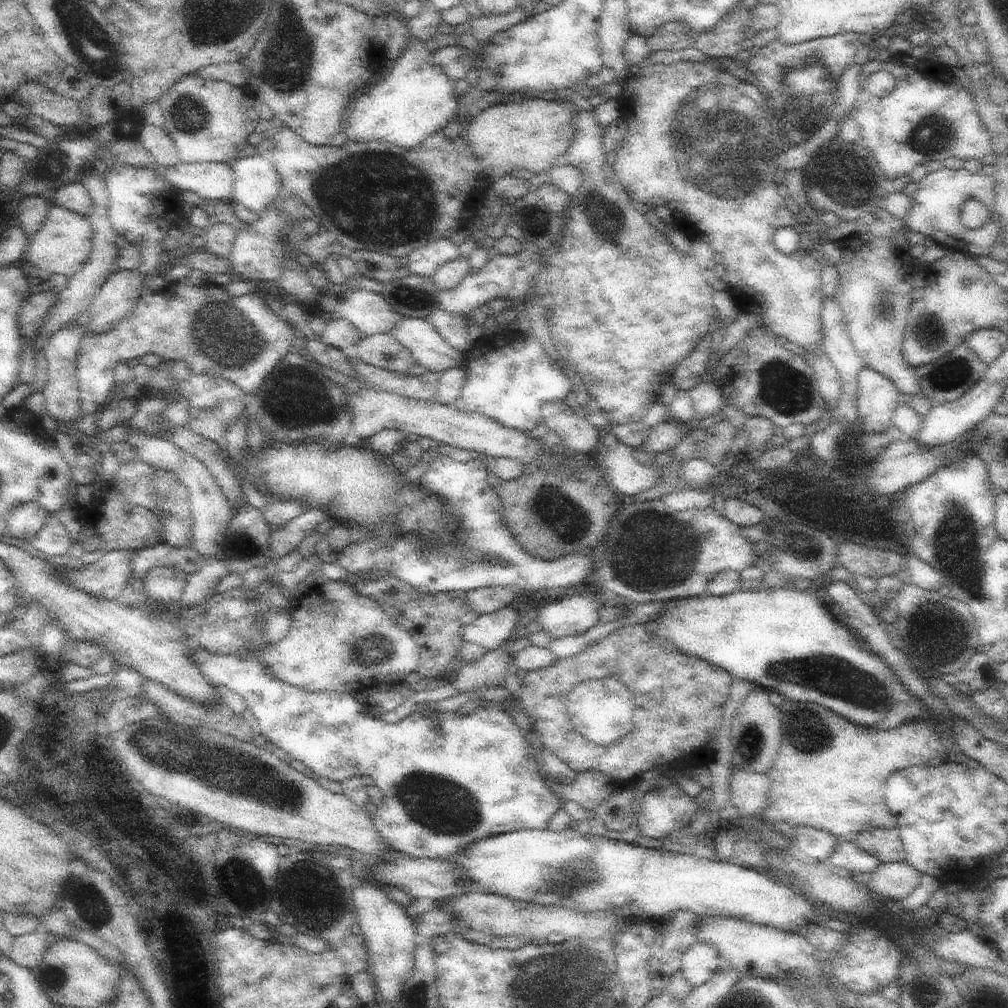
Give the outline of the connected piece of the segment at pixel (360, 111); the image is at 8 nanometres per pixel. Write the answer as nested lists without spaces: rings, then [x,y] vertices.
[[[411,35],[401,56],[389,64],[387,78],[353,99],[352,114],[345,123],[342,138],[348,136],[354,142],[380,140],[398,147],[416,148],[432,134],[452,125],[458,102],[454,80],[434,62],[433,51]]]

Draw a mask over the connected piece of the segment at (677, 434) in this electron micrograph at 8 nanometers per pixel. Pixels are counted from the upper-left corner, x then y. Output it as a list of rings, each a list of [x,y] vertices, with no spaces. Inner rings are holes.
[[[670,417],[668,422],[664,422],[658,427],[652,427],[652,433],[648,436],[648,440],[642,448],[655,455],[669,449],[673,450],[678,444],[682,443],[686,434],[692,430],[693,428],[690,427],[689,422],[684,423]]]

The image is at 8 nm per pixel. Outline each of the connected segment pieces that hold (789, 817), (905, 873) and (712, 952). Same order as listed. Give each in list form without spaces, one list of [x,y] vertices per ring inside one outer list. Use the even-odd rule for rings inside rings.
[[[786,700],[779,707],[779,712],[786,716],[786,732],[774,764],[767,773],[770,793],[768,806],[762,810],[762,818],[770,820],[772,824],[784,822],[794,829],[810,826],[847,841],[864,830],[897,828],[897,817],[890,812],[885,800],[888,778],[906,768],[929,764],[938,766],[947,761],[947,745],[927,722],[912,720],[892,730],[876,730],[849,722],[820,704],[792,700]]]
[[[907,861],[880,864],[872,874],[857,875],[859,879],[864,881],[866,890],[872,890],[876,896],[880,896],[882,899],[898,901],[905,900],[914,890],[918,889],[918,886],[921,886],[922,876],[923,875],[917,872],[914,866],[910,866]]]
[[[697,940],[684,954],[681,971],[686,982],[695,989],[710,980],[722,959],[714,945]]]

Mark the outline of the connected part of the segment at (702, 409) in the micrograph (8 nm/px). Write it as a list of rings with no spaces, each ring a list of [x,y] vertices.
[[[704,379],[688,391],[688,394],[690,394],[694,406],[695,419],[700,421],[703,418],[710,418],[714,414],[722,414],[721,409],[725,400],[713,381]]]

